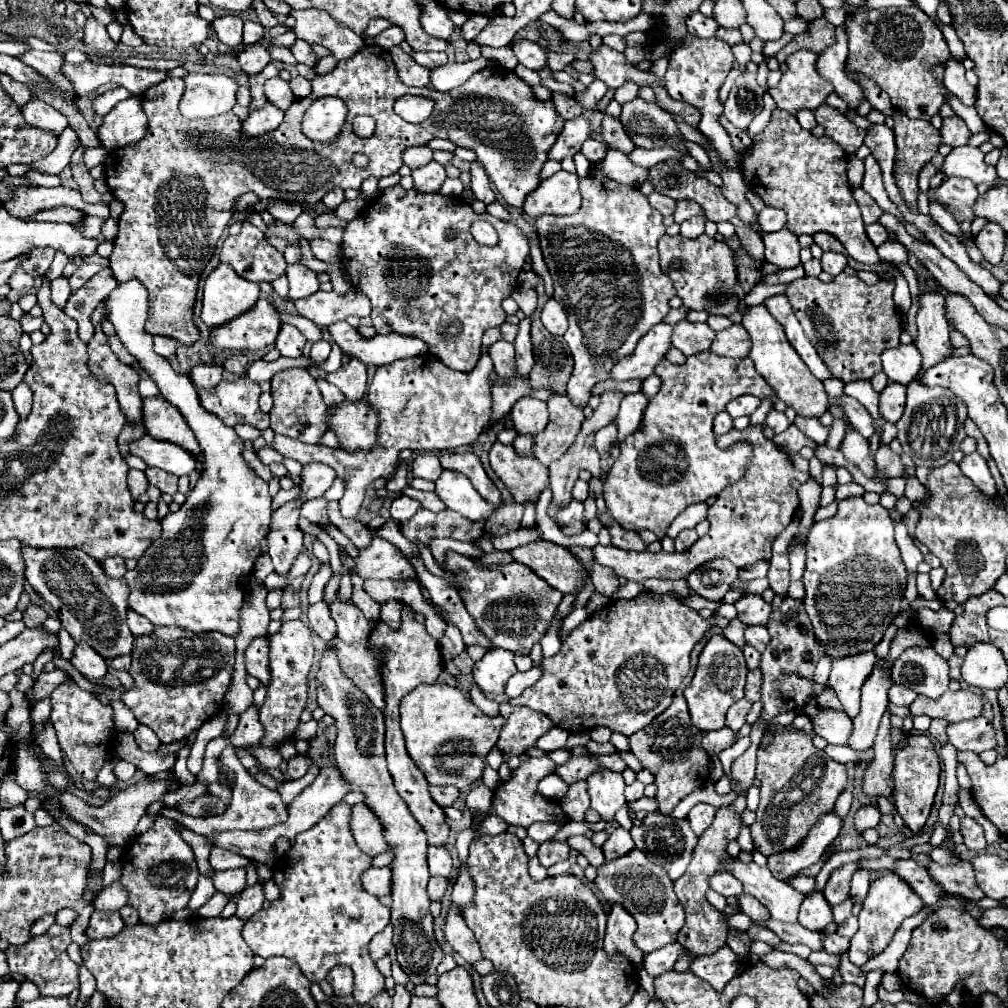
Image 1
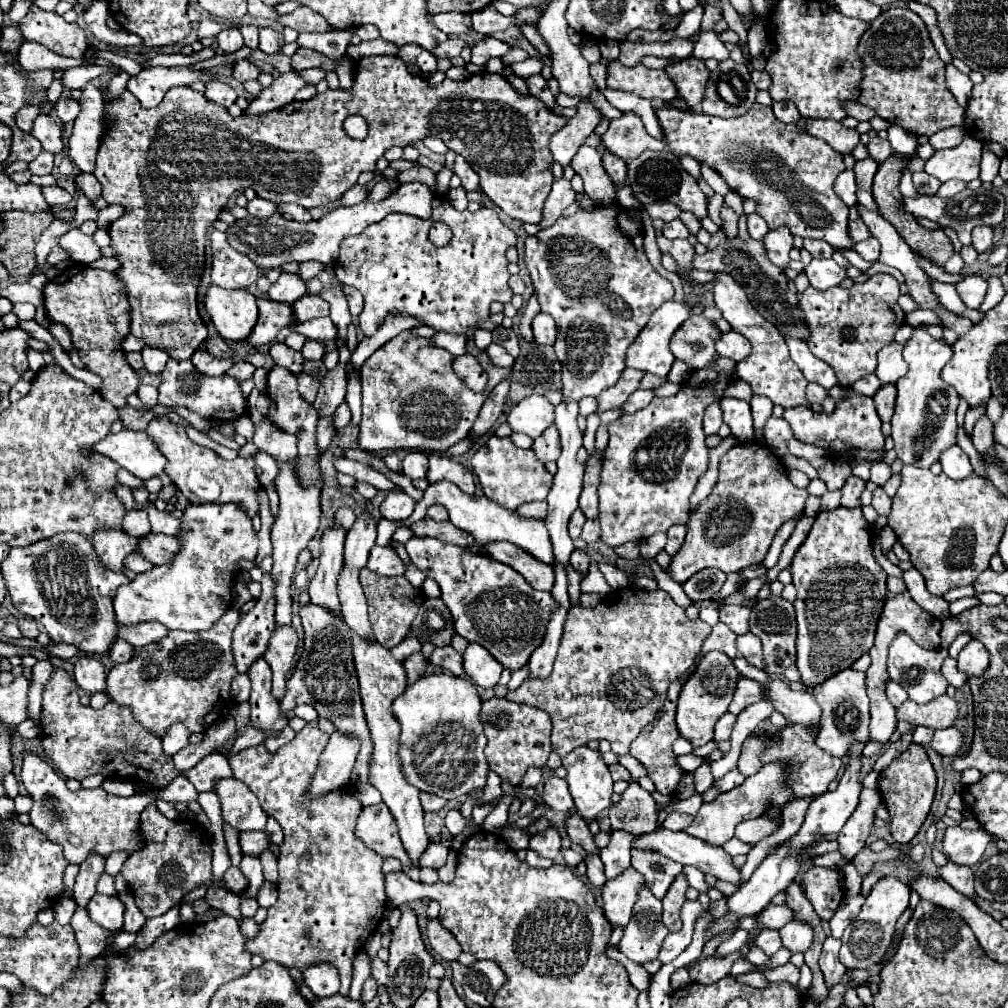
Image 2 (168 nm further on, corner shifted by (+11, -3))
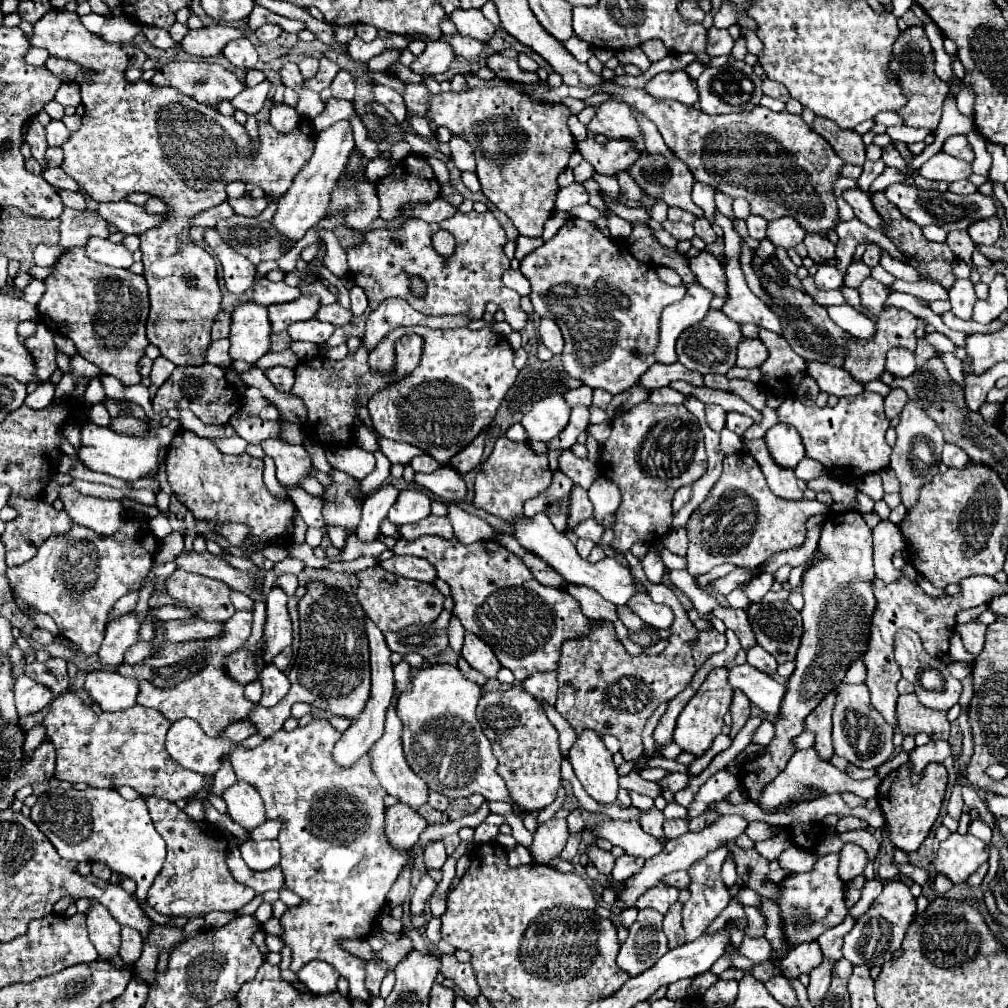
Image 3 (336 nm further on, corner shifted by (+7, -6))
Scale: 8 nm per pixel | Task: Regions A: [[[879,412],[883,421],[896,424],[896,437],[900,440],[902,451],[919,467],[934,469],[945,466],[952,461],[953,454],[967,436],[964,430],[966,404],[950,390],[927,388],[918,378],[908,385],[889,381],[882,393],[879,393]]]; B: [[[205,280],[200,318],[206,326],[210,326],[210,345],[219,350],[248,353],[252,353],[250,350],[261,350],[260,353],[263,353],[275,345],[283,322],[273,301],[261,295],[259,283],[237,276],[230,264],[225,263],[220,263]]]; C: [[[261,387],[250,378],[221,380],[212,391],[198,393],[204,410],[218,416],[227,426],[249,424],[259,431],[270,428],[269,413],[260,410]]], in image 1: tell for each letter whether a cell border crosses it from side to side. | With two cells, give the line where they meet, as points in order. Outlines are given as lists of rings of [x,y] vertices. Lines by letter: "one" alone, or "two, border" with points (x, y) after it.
A: two, border (907, 385), (903, 412), (894, 422)
B: two, border (261, 295), (249, 310), (218, 326), (210, 327)
C: one

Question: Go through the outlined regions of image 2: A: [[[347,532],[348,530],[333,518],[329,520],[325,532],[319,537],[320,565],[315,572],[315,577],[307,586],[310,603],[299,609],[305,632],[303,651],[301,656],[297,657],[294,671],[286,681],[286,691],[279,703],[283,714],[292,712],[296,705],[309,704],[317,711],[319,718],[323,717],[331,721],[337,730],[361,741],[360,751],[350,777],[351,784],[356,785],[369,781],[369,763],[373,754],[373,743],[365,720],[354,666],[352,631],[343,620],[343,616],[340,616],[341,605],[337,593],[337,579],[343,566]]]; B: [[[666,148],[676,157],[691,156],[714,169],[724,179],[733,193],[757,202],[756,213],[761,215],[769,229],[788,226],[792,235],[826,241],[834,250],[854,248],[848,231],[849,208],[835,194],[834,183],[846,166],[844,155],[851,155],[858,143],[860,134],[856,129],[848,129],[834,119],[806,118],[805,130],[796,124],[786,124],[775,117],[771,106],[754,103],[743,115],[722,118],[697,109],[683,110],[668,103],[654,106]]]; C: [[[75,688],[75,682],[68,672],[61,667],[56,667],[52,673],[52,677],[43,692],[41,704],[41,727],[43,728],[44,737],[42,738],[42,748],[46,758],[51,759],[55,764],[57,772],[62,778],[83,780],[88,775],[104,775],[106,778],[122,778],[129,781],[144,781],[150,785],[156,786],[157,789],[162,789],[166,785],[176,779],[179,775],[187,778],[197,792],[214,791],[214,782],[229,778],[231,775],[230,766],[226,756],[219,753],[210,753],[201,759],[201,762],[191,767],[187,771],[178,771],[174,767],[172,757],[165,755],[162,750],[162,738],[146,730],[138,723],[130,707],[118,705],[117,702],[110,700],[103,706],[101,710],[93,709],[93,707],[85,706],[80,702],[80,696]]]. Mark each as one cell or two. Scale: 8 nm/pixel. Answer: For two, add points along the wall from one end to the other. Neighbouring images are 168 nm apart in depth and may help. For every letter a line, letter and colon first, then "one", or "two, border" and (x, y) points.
A: two, border (310, 602), (323, 606), (336, 616), (340, 616)
B: two, border (805, 129), (813, 136), (822, 138), (843, 155)
C: one

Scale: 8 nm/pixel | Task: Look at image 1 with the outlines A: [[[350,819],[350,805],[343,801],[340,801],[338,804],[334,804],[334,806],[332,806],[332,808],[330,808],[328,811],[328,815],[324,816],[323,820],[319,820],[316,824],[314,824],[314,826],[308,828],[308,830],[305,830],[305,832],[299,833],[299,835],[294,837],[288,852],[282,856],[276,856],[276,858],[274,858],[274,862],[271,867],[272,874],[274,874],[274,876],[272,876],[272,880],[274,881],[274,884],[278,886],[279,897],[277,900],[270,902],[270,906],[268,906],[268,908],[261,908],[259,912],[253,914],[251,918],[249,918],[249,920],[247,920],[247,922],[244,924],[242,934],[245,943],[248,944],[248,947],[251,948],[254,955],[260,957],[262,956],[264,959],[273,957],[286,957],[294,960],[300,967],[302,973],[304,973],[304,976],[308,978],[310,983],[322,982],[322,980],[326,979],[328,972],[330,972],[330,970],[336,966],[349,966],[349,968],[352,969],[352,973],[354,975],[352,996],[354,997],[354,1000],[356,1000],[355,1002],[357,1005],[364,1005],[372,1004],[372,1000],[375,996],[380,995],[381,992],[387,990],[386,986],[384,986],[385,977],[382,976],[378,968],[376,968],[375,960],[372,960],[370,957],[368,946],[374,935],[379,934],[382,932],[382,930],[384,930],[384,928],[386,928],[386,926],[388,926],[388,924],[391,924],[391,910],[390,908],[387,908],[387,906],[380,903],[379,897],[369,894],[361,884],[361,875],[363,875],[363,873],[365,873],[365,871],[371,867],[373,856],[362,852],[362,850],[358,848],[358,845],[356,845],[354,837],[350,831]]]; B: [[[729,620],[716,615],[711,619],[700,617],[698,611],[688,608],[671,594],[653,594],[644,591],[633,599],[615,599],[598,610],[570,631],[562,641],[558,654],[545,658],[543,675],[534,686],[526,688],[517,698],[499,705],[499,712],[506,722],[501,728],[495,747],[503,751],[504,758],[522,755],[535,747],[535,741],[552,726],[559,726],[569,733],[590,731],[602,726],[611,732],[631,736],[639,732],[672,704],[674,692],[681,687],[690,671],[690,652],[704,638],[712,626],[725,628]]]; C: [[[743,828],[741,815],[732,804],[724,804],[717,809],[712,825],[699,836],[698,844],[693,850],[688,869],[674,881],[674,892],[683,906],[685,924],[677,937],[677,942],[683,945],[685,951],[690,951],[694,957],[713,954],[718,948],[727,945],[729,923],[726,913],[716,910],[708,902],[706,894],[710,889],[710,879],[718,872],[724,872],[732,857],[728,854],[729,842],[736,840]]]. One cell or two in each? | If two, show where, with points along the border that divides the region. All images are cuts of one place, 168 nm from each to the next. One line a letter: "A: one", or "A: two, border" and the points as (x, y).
A: one
B: two, border (508, 703), (527, 706), (540, 711), (554, 725)
C: one

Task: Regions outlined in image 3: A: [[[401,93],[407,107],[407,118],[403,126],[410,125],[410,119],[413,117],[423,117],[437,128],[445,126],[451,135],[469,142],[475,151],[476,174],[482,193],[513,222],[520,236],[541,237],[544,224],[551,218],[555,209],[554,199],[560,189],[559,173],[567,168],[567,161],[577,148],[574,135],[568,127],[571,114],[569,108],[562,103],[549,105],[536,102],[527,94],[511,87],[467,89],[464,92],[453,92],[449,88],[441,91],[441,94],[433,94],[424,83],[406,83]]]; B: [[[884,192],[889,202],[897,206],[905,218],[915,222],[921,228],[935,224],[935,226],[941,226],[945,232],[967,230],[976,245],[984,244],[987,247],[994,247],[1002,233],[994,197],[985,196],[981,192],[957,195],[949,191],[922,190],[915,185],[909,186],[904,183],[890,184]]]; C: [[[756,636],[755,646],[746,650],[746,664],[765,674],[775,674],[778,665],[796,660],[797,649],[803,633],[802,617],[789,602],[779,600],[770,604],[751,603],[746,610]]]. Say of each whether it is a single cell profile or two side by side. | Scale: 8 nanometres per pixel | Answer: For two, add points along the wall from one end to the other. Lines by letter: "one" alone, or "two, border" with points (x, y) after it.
A: one
B: two, border (997, 217), (992, 216), (979, 220), (967, 230)
C: two, border (756, 644), (761, 645), (778, 664)

